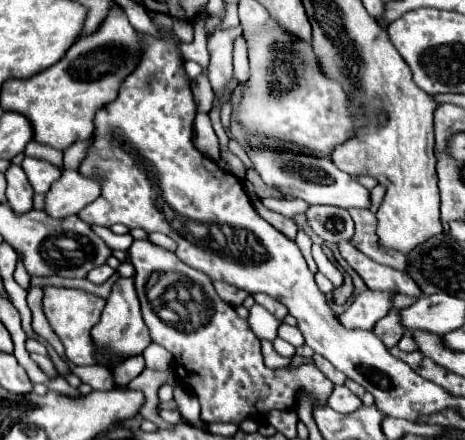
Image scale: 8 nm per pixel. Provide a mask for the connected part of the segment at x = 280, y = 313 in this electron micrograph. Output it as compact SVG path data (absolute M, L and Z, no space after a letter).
M257 293L255 295L255 301L259 303L259 305L263 305L273 317L277 317L279 321L283 321L285 317L287 317L287 307L283 305L283 303L279 303L279 301L275 301L273 297L267 297L267 295L263 295L263 293Z

